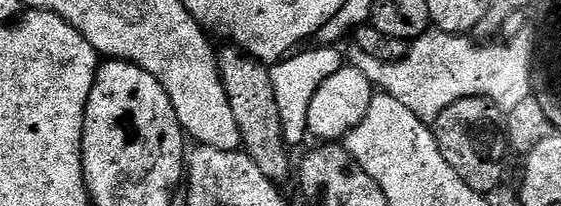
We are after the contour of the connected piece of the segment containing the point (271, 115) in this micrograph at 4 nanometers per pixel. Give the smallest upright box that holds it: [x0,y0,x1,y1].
[217,44,295,184]

